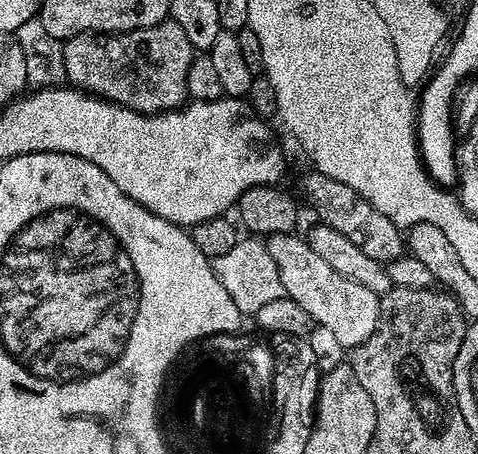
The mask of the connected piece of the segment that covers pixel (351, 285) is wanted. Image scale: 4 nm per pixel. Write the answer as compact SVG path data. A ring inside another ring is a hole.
M298 233L272 234L266 239L269 256L273 256L277 264L277 272L281 272L281 284L286 297L297 300L309 316L313 316L316 326L329 328L334 338L345 348L360 346L379 327L380 295L369 292L357 280L349 280L341 276L341 272L329 268L326 260L321 260L317 252L307 242L306 237Z

